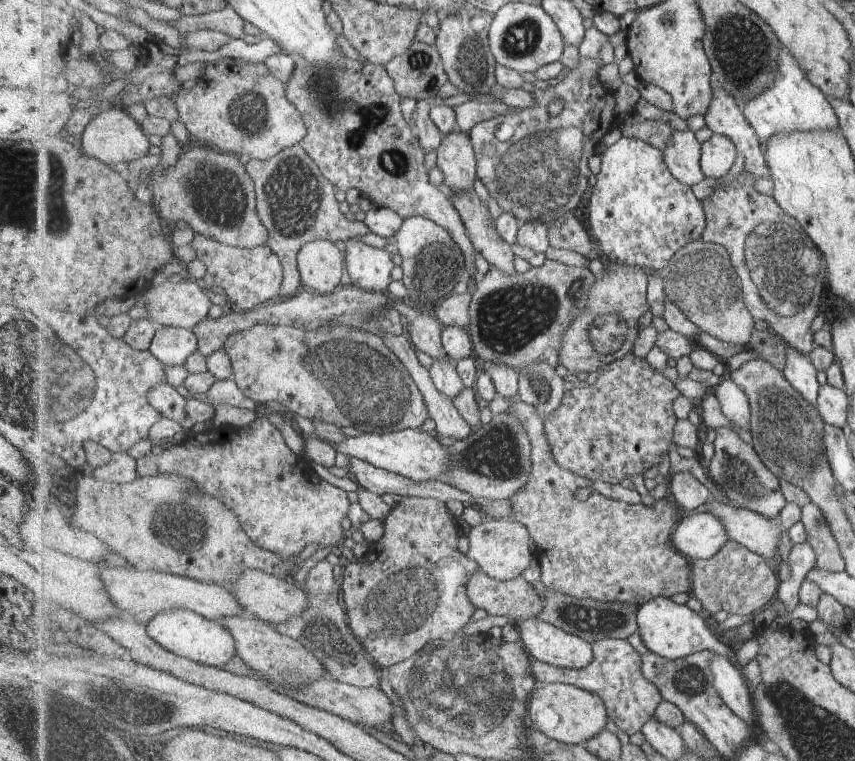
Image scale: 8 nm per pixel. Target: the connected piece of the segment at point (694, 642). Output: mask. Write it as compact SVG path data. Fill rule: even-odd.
M670 597L653 598L638 610L639 636L647 648L655 654L665 659L677 660L711 650L715 655L727 656L731 662L736 663L736 651L731 646L727 647L719 642L708 624L709 619L705 613L697 613L689 606L677 604Z

